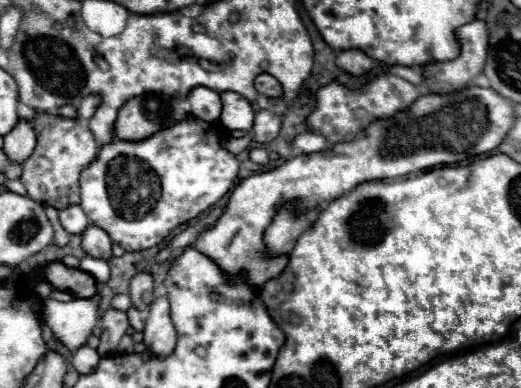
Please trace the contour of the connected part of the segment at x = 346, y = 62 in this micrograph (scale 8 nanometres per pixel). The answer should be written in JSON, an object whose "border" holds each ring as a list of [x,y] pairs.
{"border":[[[340,50],[336,56],[336,64],[350,74],[366,74],[372,68],[372,58],[362,50]]]}

